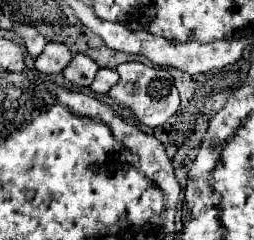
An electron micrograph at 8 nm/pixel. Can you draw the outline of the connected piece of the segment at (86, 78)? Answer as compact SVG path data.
M76 54L72 60L70 60L70 64L62 70L62 74L72 82L72 84L76 84L76 86L88 86L92 80L94 80L94 76L96 76L96 72L98 72L98 64L92 60L92 58L88 58L86 54Z

